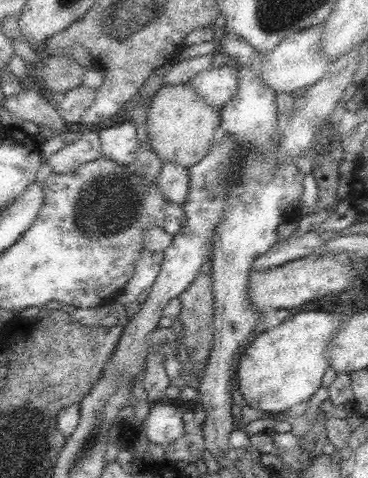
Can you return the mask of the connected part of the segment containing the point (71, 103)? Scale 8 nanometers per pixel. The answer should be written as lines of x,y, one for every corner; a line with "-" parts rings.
80,84
63,94
49,98
51,105
58,110
66,123
78,123
81,115
90,108
96,99
95,89

